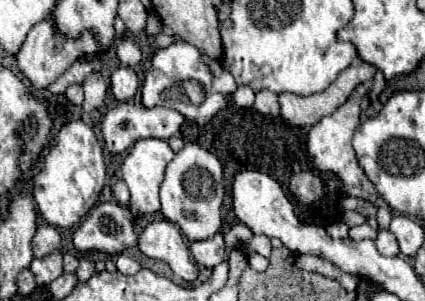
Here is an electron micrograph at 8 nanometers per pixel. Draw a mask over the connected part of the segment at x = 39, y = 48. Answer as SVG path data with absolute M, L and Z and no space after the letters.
M45 19L43 23L37 23L29 31L29 35L17 55L17 67L35 89L47 89L65 69L69 69L77 61L79 55L89 55L95 51L101 51L101 47L99 47L99 43L95 43L95 39L89 31L85 31L79 41L67 41L61 35L55 35L55 29L51 27L51 19Z

